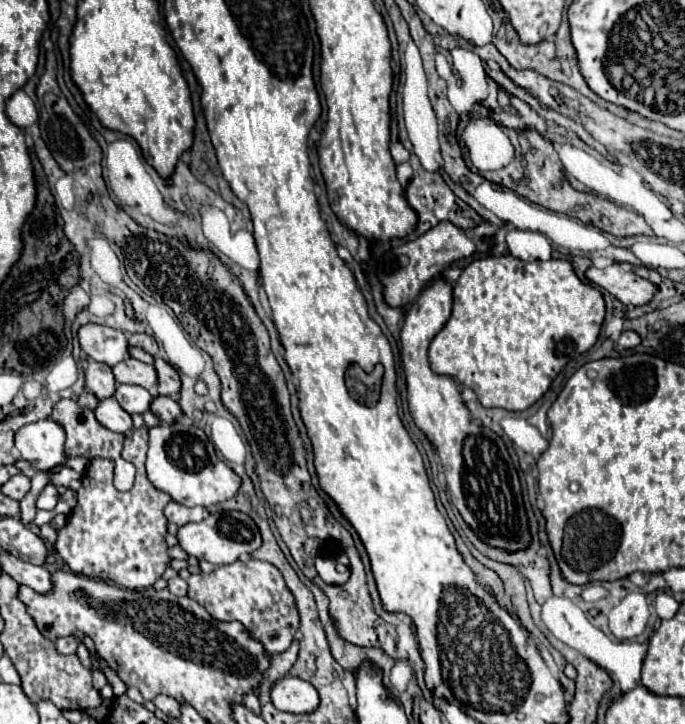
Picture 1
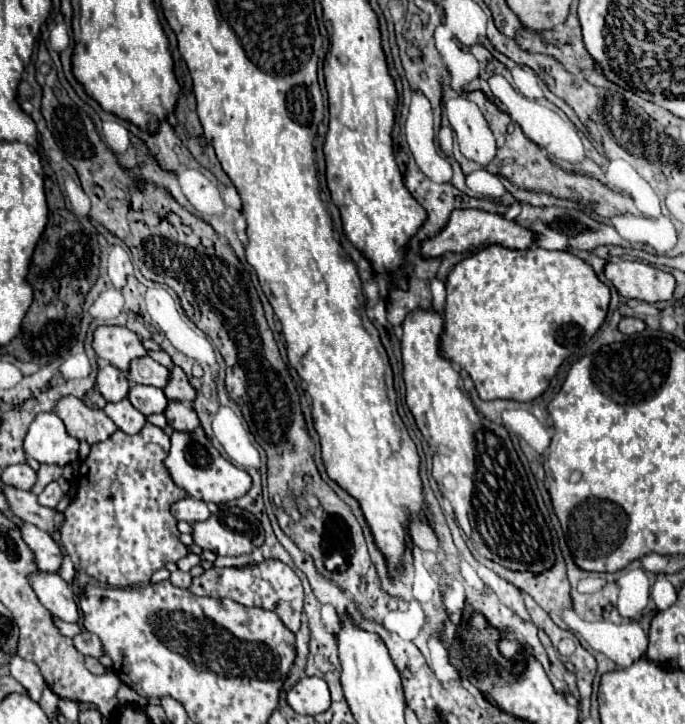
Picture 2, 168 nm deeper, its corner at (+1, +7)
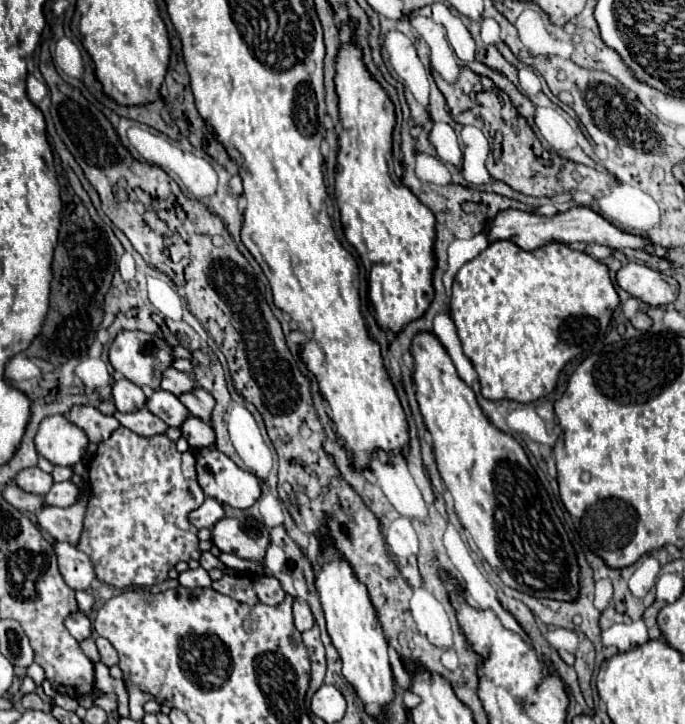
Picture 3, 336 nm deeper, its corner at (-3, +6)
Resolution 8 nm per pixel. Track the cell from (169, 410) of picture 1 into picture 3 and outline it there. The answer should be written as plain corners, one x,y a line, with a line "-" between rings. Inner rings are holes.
189,417
183,425
181,425
183,437
187,439
187,443
191,445
191,449
205,449
215,445
215,431
209,423
199,421
197,417

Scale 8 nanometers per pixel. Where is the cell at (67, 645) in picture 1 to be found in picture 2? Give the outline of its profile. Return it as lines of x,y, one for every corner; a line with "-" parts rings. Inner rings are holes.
83,630
81,634
77,634
77,636
73,638
73,646
75,646
77,652
89,654
89,656
95,656
95,658
99,658
99,656
103,654
101,644
99,644
99,638
97,638
95,634
87,632
87,630

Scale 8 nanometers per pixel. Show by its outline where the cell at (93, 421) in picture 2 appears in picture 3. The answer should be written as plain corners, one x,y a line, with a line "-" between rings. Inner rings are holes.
89,405
73,407
67,417
71,423
79,425
87,433
89,441
93,441
93,443
105,441
119,427
119,421
113,415
111,417
103,415
99,409
89,407

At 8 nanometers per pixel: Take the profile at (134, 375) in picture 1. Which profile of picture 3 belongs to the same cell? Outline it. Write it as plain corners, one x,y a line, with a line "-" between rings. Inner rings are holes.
167,369
167,373
163,373
163,381
161,381
161,389
163,391
169,391
173,395
183,395
183,393
189,393
195,389
195,381
183,373
183,371
177,371
177,369

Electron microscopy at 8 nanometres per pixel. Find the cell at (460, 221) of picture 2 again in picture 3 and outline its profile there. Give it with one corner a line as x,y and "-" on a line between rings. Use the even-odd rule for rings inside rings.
573,207
573,209
569,209
565,213
557,213
553,217
543,217
543,215
535,215
535,213
507,209
507,213
499,213
499,217
495,217
495,221
491,221
491,225
487,225
487,227
489,227
489,241
507,239
525,251
533,251
537,247
543,247
549,241
559,241
559,243
567,243
567,245
575,243
575,241
585,241
585,243
607,245
613,249
633,249
633,251
647,251
653,245
647,237
621,231
619,227
609,223
605,217
595,213
591,207

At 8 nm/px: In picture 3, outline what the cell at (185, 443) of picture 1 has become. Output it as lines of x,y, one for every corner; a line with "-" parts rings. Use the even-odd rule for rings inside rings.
215,447
199,451
197,479
205,495
235,509
249,509
261,495
257,475
239,469
227,455
219,453

